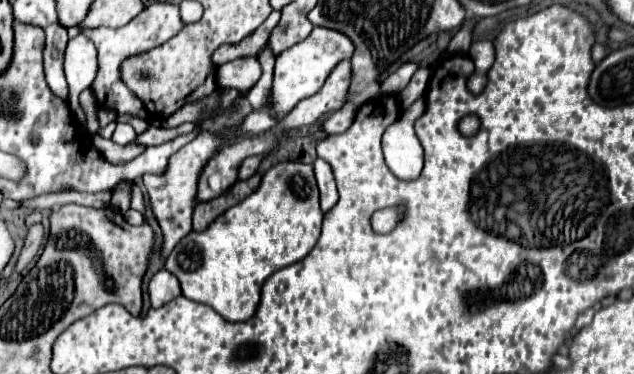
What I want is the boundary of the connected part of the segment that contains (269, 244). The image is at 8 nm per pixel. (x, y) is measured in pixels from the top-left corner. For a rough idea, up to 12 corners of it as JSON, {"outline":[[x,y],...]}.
{"outline":[[278,162],[166,258],[182,294],[250,320],[318,242],[314,170]]}

